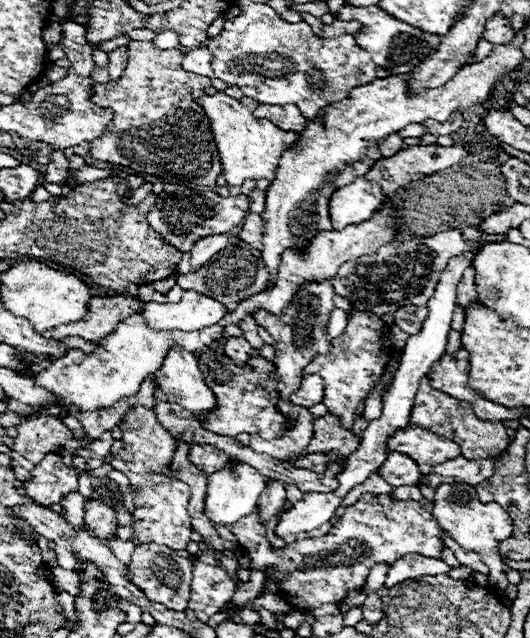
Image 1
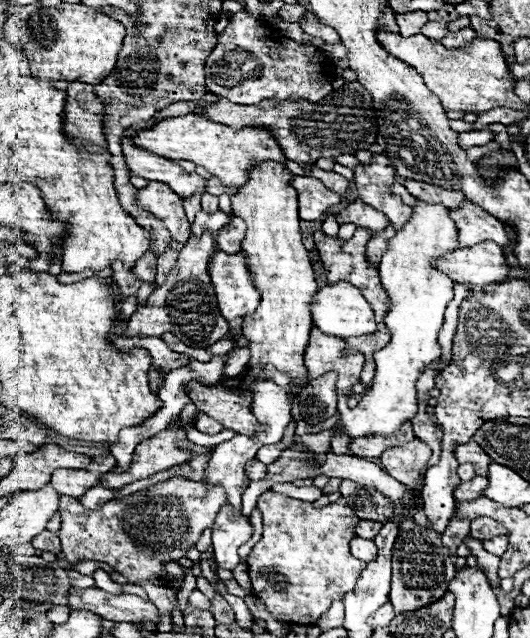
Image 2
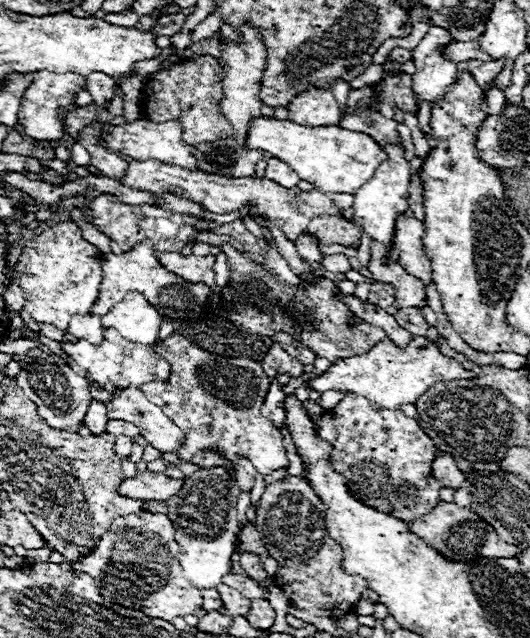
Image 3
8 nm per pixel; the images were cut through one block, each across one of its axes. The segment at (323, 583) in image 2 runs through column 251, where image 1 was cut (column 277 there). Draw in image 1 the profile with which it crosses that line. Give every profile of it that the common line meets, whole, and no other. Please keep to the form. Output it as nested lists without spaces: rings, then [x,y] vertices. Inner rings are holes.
[[[362,494],[362,498],[354,504],[348,506],[344,516],[340,516],[334,524],[330,534],[320,536],[320,538],[304,538],[298,540],[290,546],[286,546],[280,552],[274,552],[266,540],[266,528],[260,526],[258,522],[258,514],[252,512],[252,516],[244,516],[244,520],[238,520],[236,524],[230,526],[232,534],[238,538],[238,544],[250,554],[252,564],[250,568],[270,568],[268,570],[268,578],[278,578],[282,580],[282,596],[294,604],[298,610],[314,610],[326,602],[342,602],[346,594],[360,590],[366,584],[368,572],[374,564],[388,564],[392,566],[398,558],[406,556],[406,554],[420,554],[426,558],[440,558],[442,548],[444,548],[444,540],[442,534],[444,530],[440,528],[440,524],[436,524],[436,520],[432,518],[432,510],[434,504],[428,502],[426,498],[414,502],[414,500],[396,500],[392,494]]]

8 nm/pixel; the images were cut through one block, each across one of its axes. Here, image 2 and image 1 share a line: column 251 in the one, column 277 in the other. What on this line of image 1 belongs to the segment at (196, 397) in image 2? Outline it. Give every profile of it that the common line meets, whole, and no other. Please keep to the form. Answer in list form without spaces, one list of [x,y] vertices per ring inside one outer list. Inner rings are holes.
[[[210,348],[200,350],[198,360],[200,360],[200,370],[204,370],[206,384],[212,388],[212,392],[218,398],[216,412],[208,412],[206,420],[202,422],[204,428],[224,436],[236,436],[240,432],[248,432],[248,434],[258,432],[262,438],[276,438],[286,432],[290,420],[284,418],[276,408],[280,400],[276,392],[278,378],[274,374],[274,364],[270,360],[260,356],[260,366],[252,368],[246,364],[238,368],[234,360],[228,360],[228,356],[224,356],[222,352],[214,352]]]

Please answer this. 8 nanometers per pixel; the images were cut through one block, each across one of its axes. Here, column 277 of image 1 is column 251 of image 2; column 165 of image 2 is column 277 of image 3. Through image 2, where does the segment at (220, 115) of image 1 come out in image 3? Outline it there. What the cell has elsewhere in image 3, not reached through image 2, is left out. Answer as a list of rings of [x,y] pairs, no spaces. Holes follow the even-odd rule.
[[[276,118],[252,120],[246,148],[270,152],[274,158],[286,162],[300,180],[308,180],[324,194],[354,194],[368,178],[372,178],[374,170],[386,158],[386,152],[368,134],[350,132],[338,125],[310,128]]]

